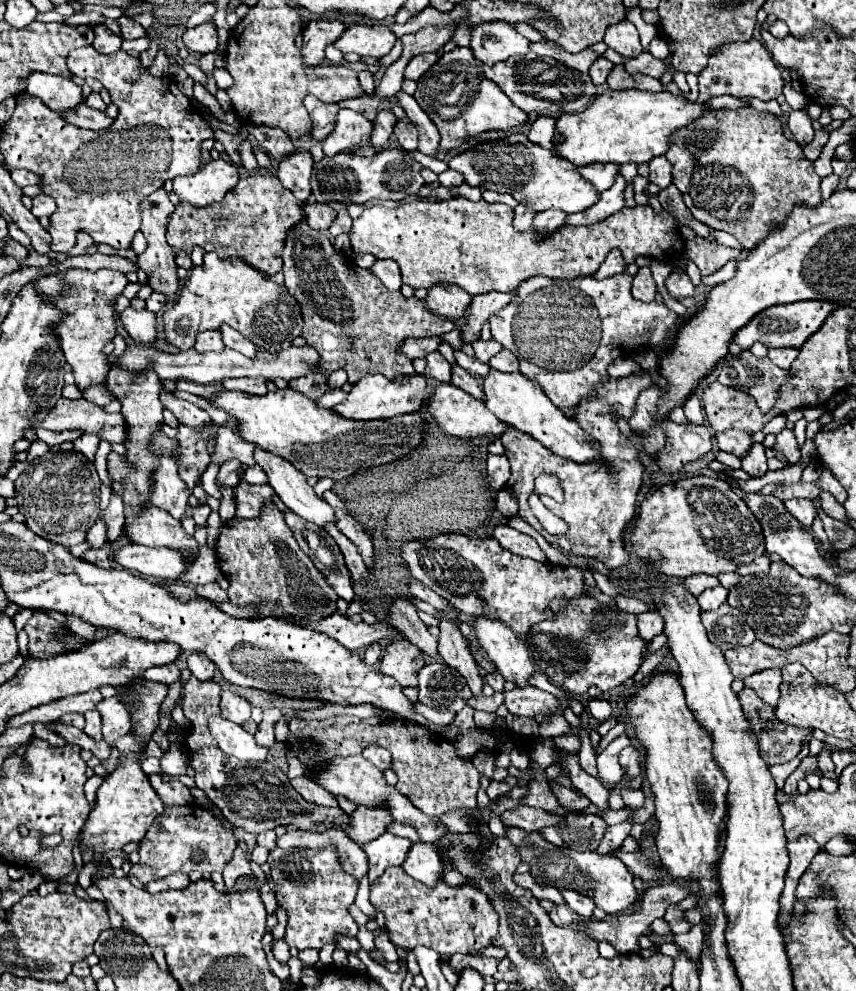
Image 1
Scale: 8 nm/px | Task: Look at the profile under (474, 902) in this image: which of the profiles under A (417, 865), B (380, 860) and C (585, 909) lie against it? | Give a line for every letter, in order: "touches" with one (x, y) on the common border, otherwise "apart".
A: touches (418, 879)
B: touches (389, 867)
C: apart

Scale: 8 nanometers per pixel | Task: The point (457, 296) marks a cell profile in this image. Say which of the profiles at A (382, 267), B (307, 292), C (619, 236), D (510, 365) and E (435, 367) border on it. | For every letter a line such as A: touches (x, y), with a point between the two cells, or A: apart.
A: apart
B: touches (437, 313)
C: touches (455, 285)
D: apart
E: apart

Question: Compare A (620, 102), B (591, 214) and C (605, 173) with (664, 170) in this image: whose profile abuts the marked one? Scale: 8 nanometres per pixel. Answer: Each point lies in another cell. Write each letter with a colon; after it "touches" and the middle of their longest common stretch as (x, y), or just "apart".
A: touches (656, 157)
B: apart
C: apart

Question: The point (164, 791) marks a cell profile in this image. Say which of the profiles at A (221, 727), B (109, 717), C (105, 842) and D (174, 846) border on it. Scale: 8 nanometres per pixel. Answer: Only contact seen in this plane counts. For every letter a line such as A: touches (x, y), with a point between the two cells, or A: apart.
A: apart
B: apart
C: touches (155, 792)
D: touches (180, 805)

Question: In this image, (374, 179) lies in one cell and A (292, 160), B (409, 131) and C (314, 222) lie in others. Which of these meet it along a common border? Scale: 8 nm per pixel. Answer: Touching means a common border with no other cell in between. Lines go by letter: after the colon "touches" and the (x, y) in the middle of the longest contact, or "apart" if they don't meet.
A: touches (309, 181)
B: touches (403, 149)
C: touches (324, 203)

